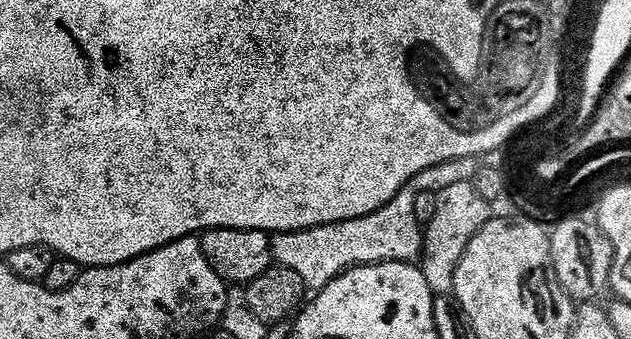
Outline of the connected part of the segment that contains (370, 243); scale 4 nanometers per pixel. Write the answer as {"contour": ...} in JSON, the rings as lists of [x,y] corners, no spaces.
{"contour":[[[404,190],[395,195],[395,199],[375,212],[368,212],[340,218],[334,222],[319,222],[309,228],[288,231],[280,240],[276,239],[273,244],[273,256],[280,265],[293,268],[301,274],[304,285],[308,289],[318,290],[324,288],[329,282],[346,272],[347,269],[357,264],[365,264],[384,259],[388,254],[395,258],[415,258],[423,251],[423,232],[421,231],[421,220],[415,217],[415,196],[411,190]]]}

